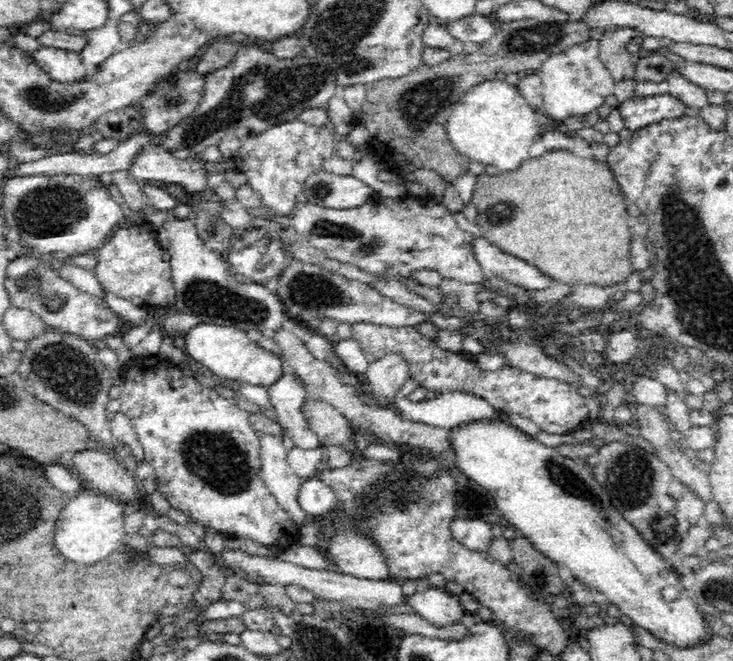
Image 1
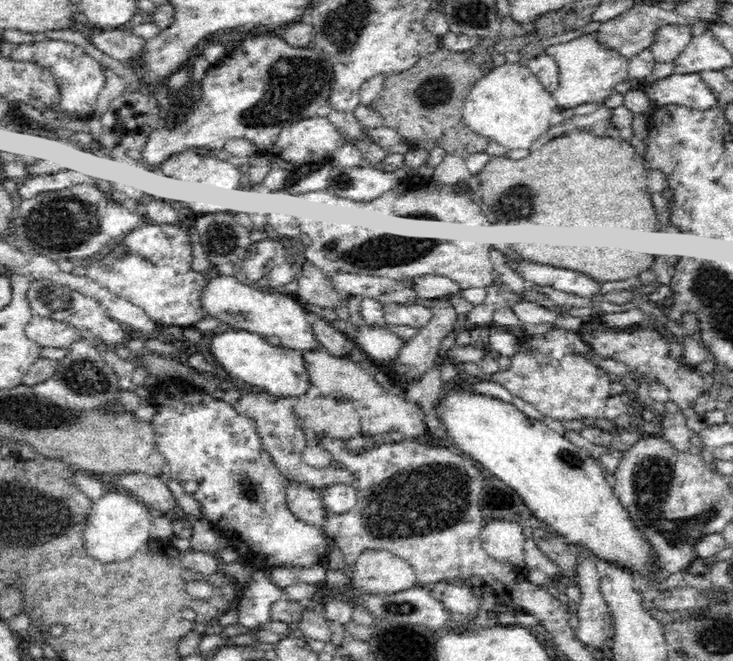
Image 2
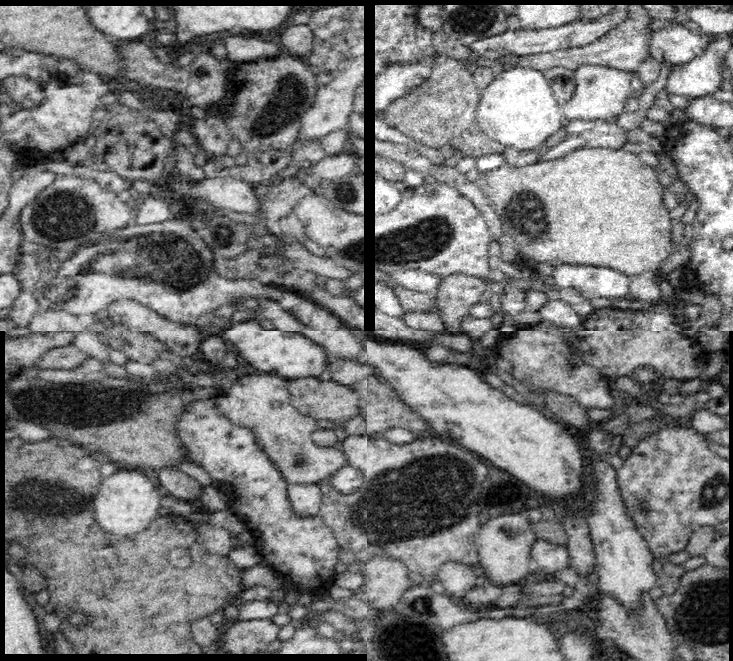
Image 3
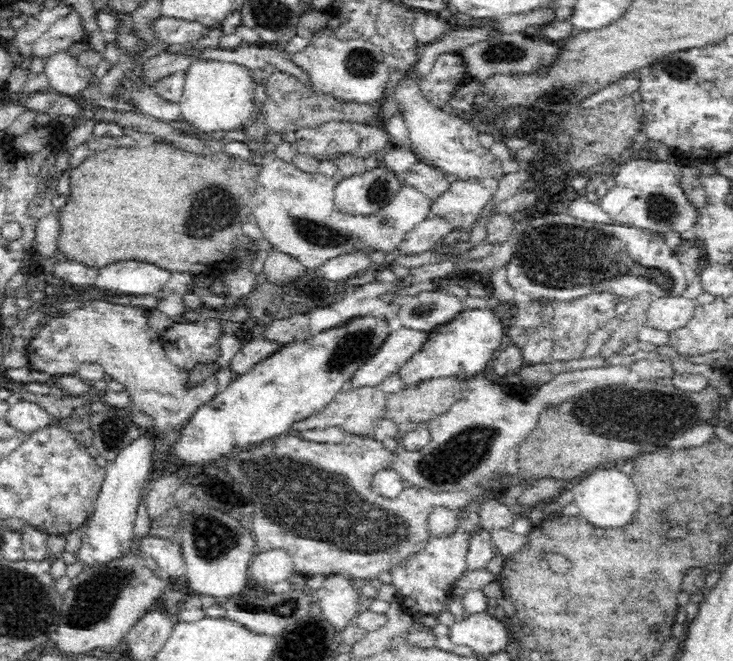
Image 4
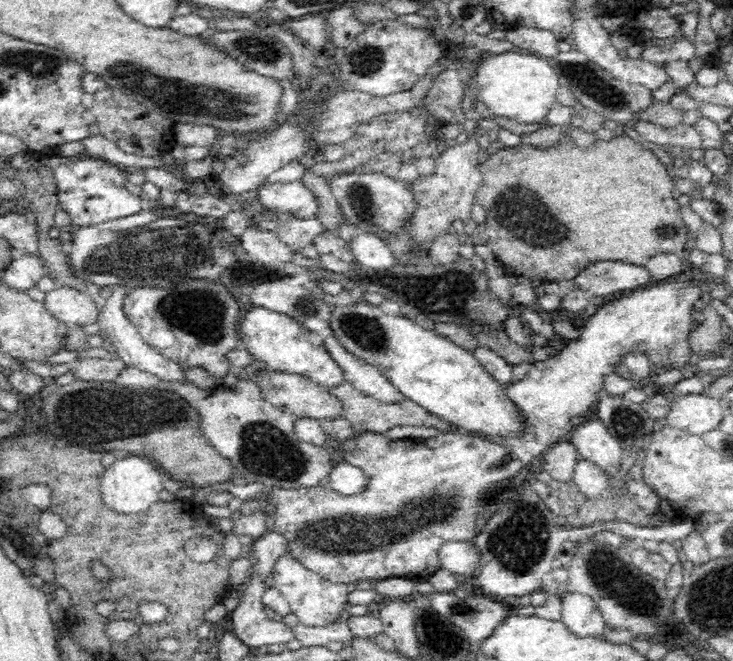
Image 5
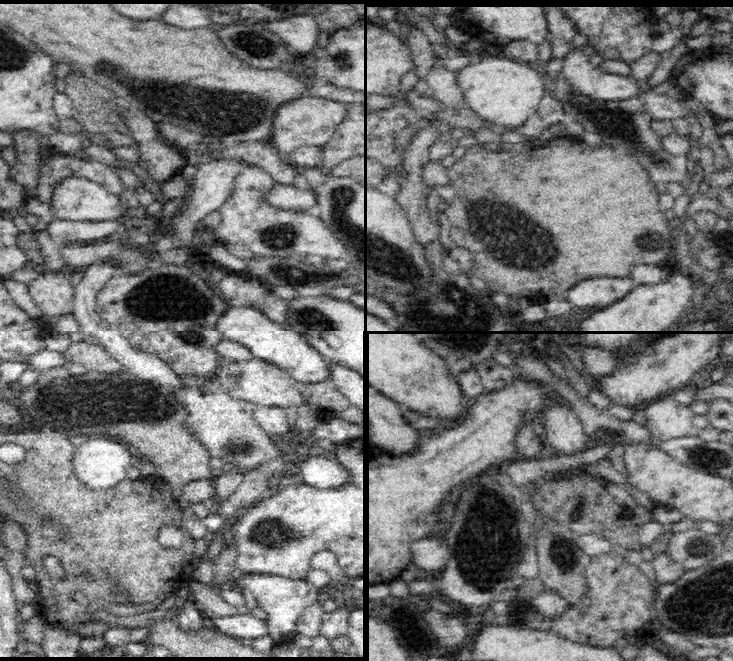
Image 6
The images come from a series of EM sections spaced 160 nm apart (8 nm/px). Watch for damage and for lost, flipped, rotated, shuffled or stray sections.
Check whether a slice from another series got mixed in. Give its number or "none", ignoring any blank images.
none

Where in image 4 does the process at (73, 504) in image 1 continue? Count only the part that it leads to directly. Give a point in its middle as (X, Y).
(605, 496)

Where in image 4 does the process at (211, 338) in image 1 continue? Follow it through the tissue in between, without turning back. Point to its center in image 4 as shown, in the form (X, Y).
(459, 348)

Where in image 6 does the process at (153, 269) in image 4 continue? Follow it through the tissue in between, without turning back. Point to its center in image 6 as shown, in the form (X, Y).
(600, 293)

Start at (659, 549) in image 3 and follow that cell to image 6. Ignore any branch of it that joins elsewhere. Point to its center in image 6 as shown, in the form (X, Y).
(703, 496)

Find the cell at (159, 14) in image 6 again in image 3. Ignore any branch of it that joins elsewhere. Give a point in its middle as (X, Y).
(116, 13)

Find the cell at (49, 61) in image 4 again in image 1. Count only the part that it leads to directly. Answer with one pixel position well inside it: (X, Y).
(711, 79)

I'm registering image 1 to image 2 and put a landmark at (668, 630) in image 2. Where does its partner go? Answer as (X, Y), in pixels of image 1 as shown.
(644, 630)

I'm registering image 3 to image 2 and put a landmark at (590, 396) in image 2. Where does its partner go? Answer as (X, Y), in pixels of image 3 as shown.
(586, 388)

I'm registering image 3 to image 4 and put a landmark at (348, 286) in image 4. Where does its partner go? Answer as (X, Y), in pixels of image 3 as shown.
(392, 291)

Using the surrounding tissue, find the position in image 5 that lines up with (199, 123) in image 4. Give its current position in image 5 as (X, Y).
(533, 123)

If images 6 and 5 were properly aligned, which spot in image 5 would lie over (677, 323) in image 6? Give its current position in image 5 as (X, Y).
(703, 307)

